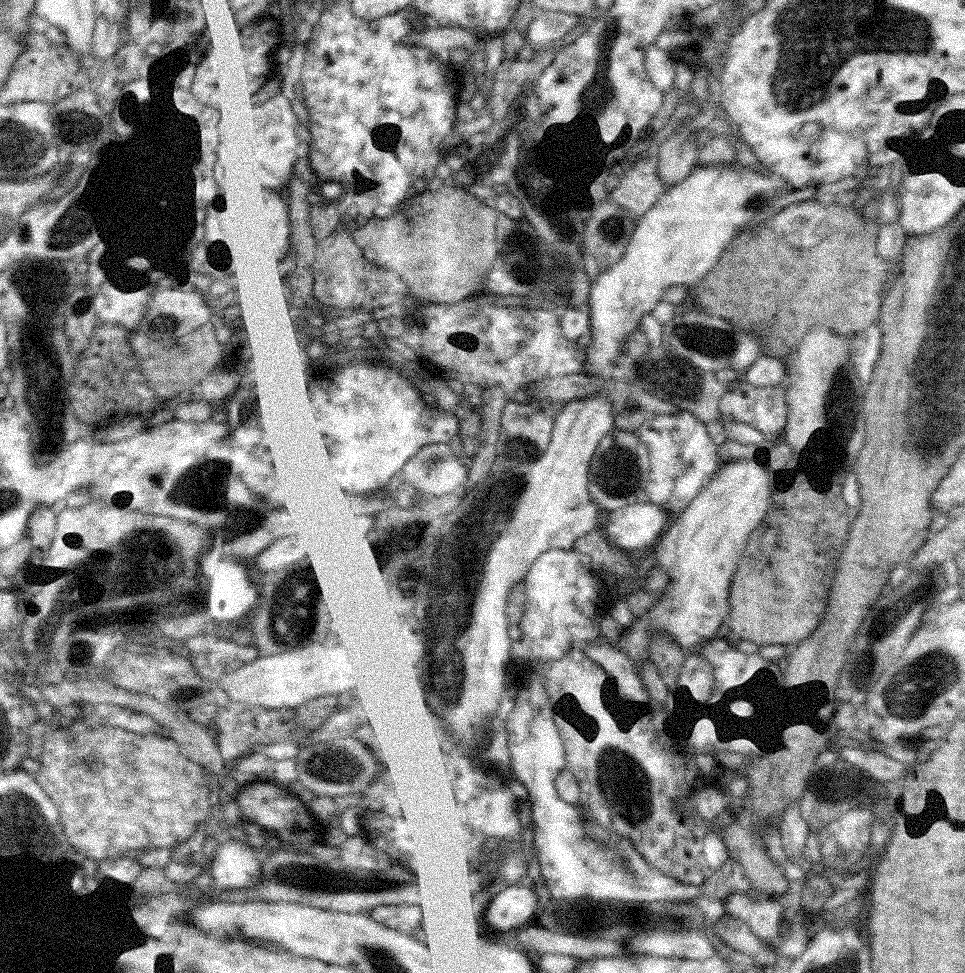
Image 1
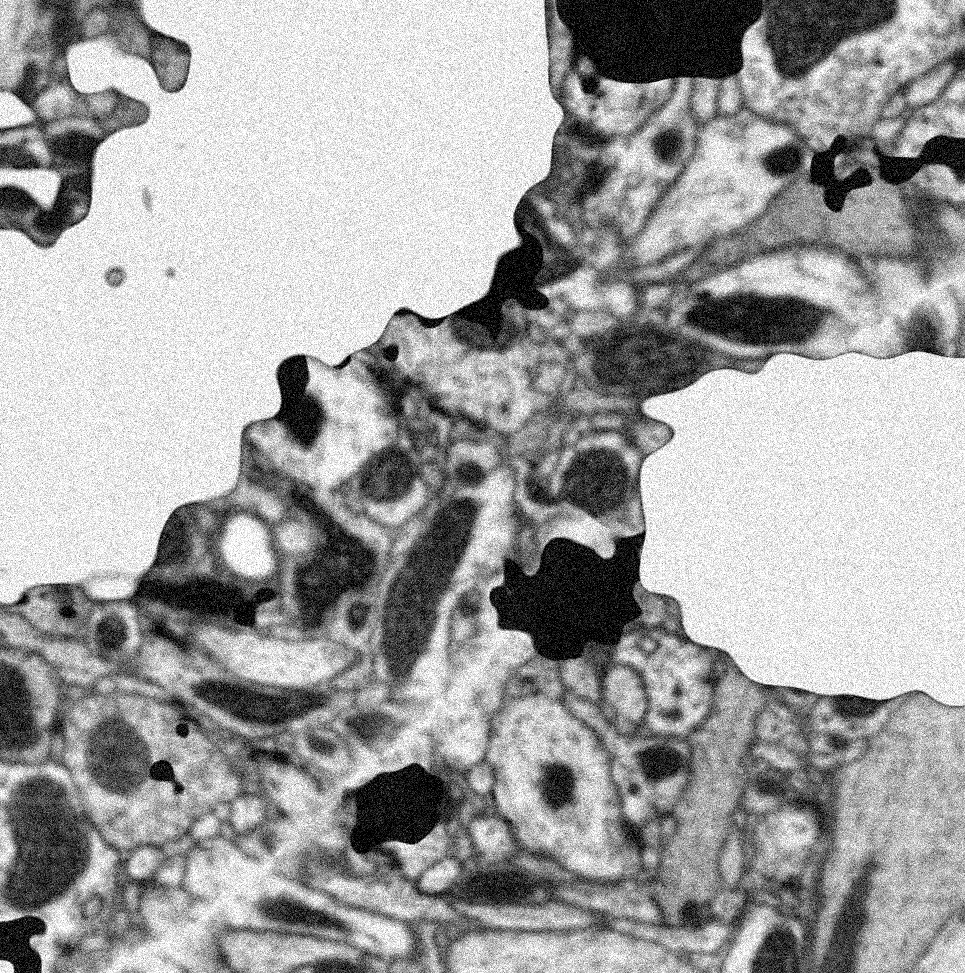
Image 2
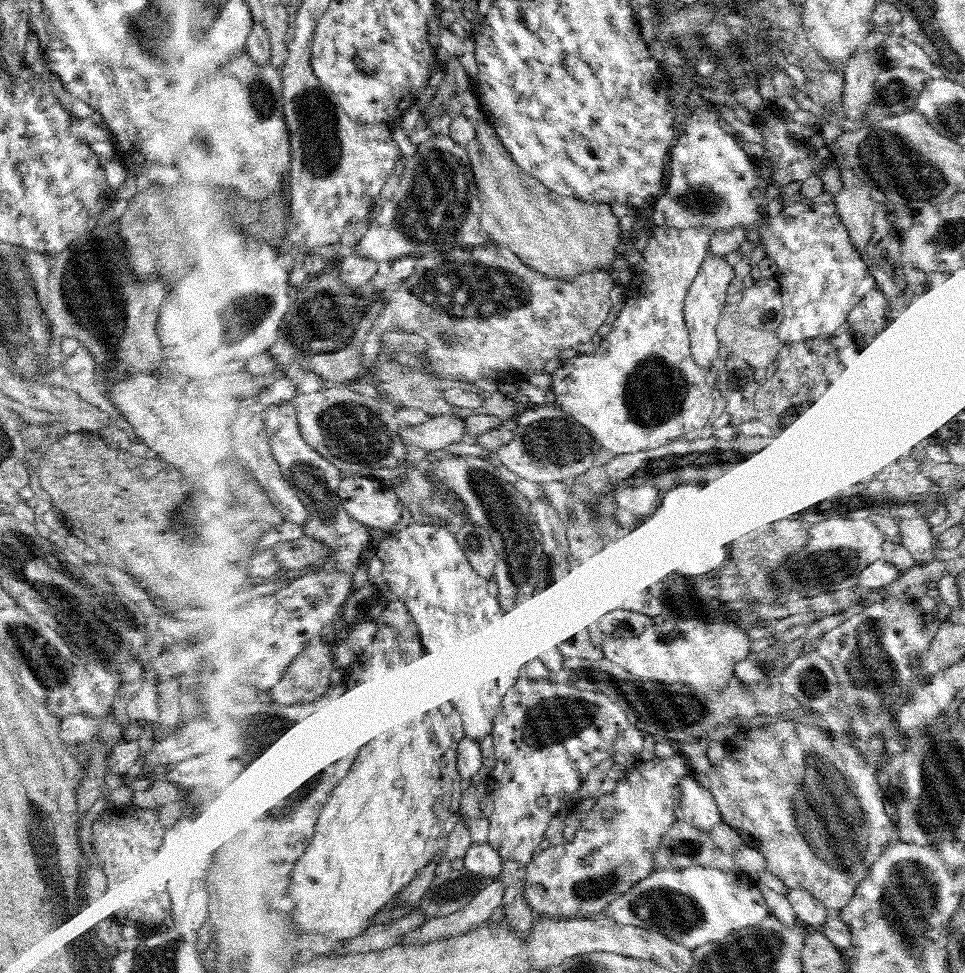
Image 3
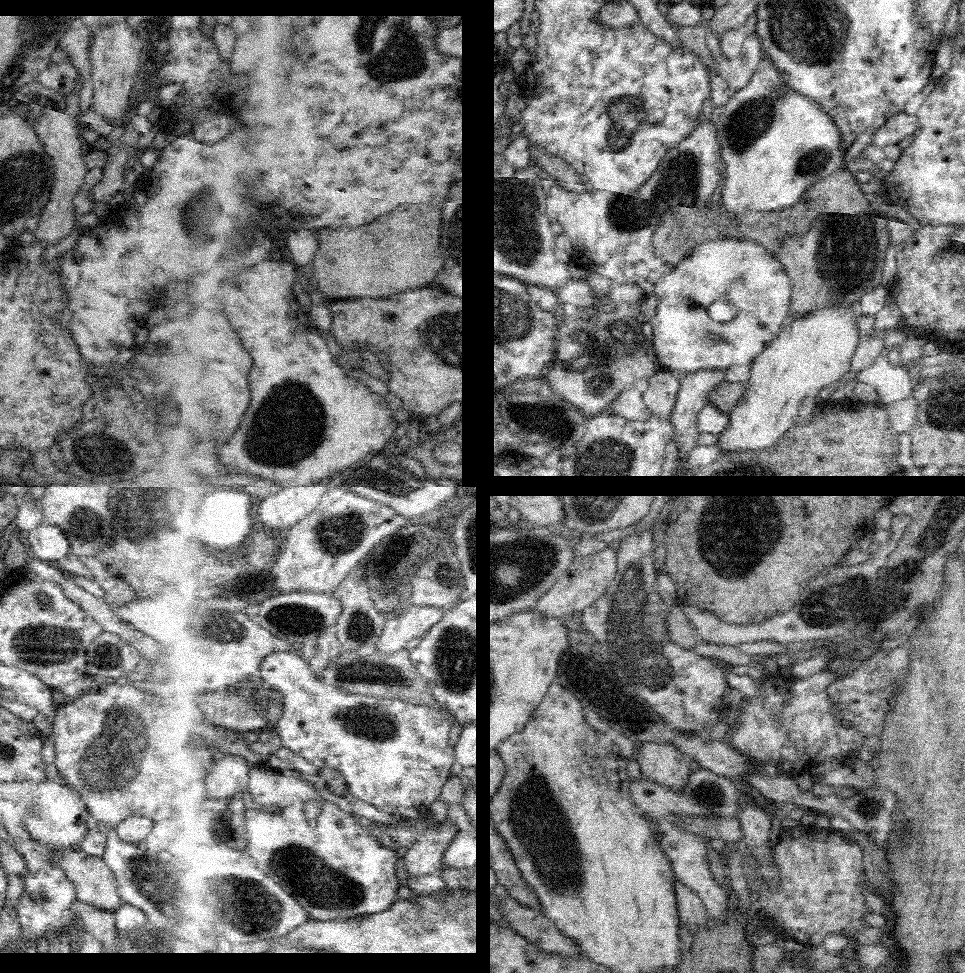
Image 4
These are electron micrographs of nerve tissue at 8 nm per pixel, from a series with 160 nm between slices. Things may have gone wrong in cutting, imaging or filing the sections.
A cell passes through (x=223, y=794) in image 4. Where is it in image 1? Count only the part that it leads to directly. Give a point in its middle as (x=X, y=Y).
(x=236, y=867)

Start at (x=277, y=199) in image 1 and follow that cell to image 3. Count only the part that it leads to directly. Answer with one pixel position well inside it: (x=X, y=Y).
(x=705, y=302)

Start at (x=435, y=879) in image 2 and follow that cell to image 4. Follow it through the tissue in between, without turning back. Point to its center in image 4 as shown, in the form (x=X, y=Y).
(x=464, y=852)

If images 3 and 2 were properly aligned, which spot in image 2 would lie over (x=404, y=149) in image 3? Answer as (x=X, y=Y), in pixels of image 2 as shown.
(x=562, y=190)

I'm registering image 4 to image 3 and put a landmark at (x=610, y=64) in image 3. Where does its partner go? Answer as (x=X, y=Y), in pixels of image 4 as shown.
(x=322, y=100)

